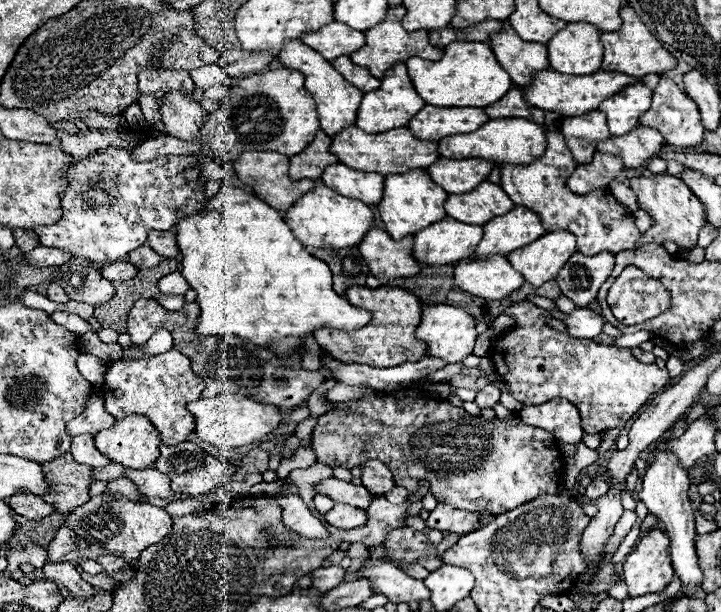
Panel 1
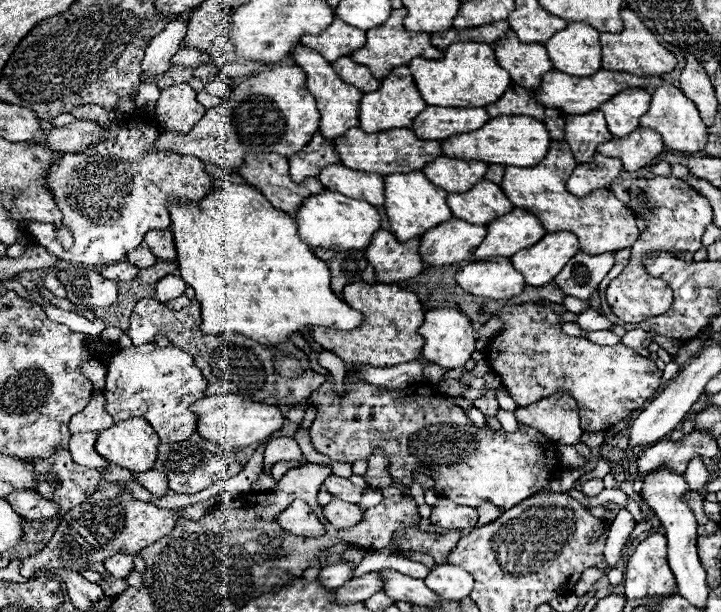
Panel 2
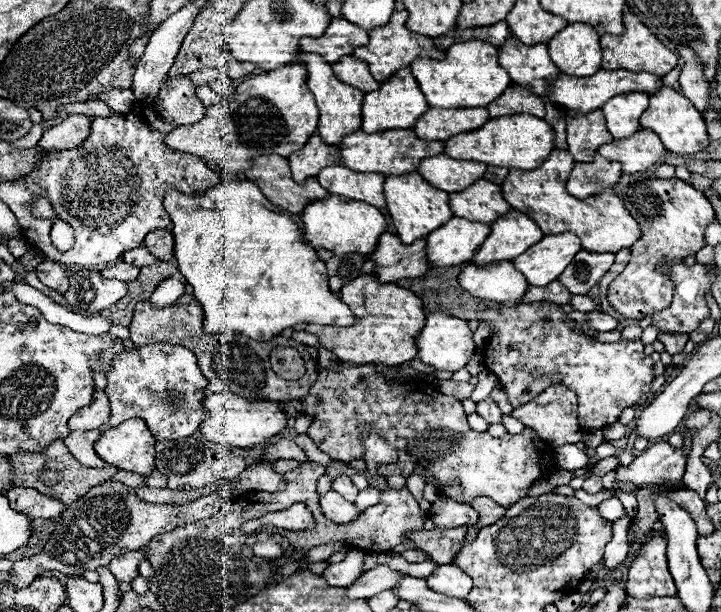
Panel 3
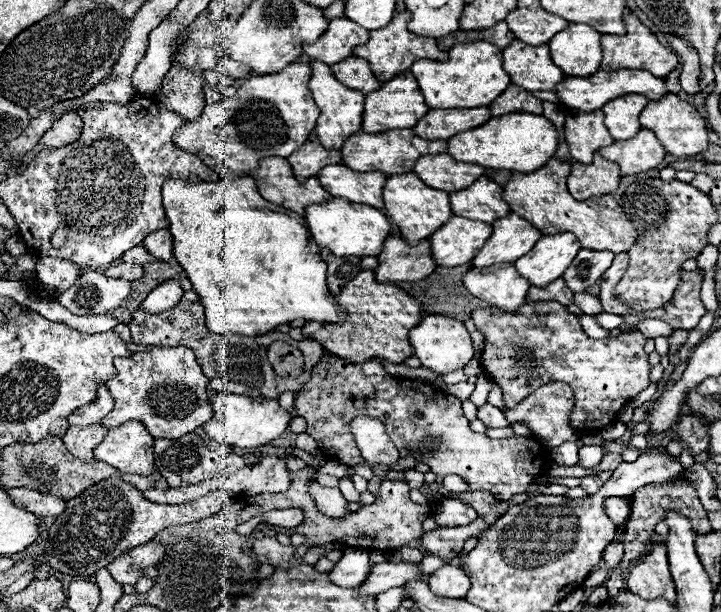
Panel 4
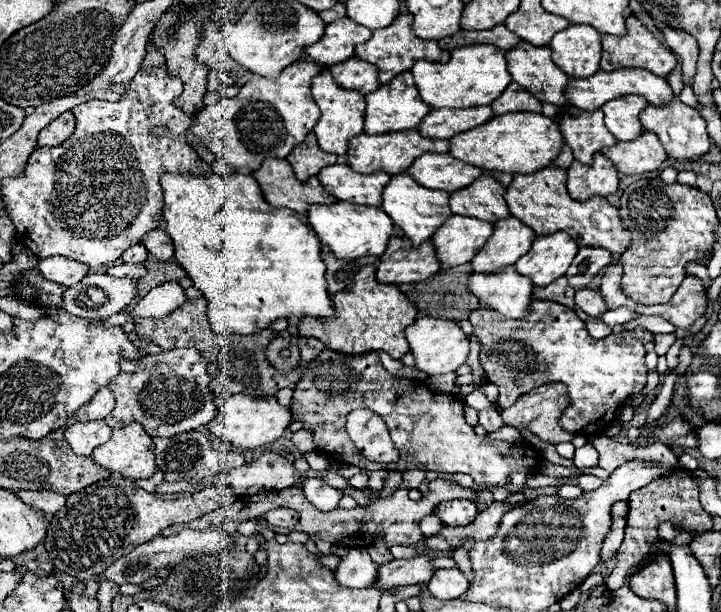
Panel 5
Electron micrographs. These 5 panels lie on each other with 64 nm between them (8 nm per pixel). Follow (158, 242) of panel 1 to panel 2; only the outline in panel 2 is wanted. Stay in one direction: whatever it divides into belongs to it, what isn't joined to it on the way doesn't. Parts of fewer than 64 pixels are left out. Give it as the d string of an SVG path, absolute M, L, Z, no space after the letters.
M170 230L148 232L144 238L144 246L148 246L158 256L158 260L176 260L174 236Z

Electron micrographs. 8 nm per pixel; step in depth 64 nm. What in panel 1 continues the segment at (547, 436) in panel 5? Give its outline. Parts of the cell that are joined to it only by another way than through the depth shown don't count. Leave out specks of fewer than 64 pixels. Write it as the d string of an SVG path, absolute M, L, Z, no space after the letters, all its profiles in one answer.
M554 398L540 406L524 406L518 416L528 426L552 432L560 444L578 444L584 436L576 406L564 398Z

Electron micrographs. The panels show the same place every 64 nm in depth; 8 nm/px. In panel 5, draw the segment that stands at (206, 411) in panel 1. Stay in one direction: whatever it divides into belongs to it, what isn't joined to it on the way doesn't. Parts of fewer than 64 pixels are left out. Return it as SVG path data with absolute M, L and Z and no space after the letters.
M218 394L216 396L216 418L208 422L210 434L222 440L232 442L240 448L258 448L278 440L292 422L292 414L288 408L282 408L276 398L252 398L244 394Z

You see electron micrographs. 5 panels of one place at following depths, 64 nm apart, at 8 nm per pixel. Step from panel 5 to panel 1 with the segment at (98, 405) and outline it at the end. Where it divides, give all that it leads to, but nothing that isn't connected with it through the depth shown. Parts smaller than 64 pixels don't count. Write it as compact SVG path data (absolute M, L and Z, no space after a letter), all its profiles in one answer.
M90 396L86 402L86 408L80 416L76 416L74 420L68 422L66 430L68 434L74 436L82 436L82 434L98 434L100 430L108 430L114 426L114 418L104 410L104 398L100 396Z

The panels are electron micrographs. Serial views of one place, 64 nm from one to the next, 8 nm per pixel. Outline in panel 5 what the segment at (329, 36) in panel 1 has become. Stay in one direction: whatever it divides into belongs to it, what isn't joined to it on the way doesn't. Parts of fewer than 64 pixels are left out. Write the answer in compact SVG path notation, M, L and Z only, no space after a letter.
M338 18L326 26L324 36L312 44L306 46L304 52L320 64L340 64L354 56L354 48L358 44L364 44L372 36L372 30L356 24L350 18Z

